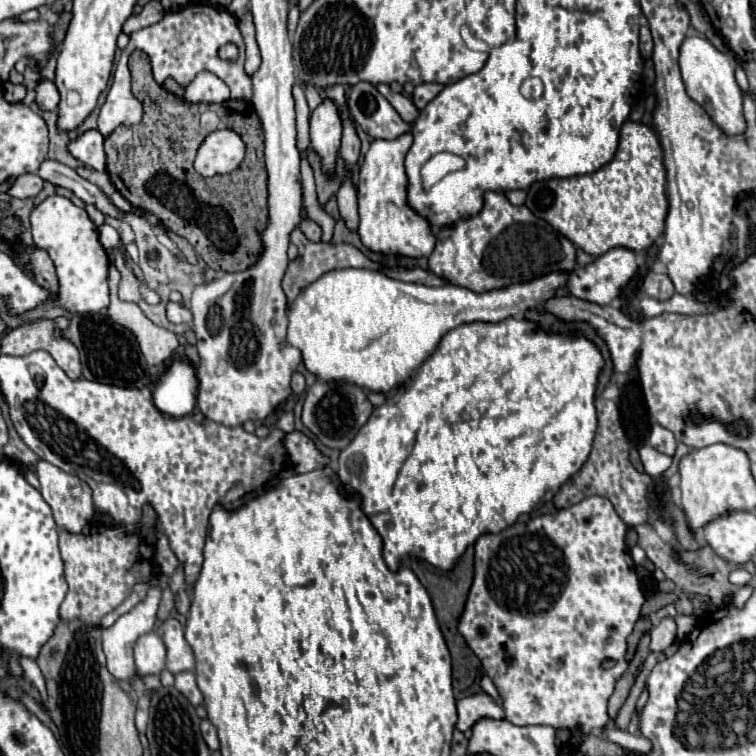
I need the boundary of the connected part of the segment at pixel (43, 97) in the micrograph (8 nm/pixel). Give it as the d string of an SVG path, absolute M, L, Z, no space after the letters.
M41 80L37 84L37 100L41 110L57 110L59 106L59 94L57 94L57 88L53 82L49 80Z

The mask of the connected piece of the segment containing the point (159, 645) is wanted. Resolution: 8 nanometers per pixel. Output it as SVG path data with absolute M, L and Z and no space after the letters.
M147 632L135 642L135 666L139 676L159 674L165 666L165 644L159 634Z

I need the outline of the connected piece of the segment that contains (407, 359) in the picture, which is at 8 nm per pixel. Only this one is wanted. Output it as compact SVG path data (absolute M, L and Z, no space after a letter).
M341 268L321 276L317 282L307 286L297 300L289 306L287 318L289 328L285 340L301 352L305 368L315 374L321 382L339 382L353 384L369 392L391 392L401 382L405 382L421 362L437 348L437 342L449 330L471 324L471 322L503 322L505 318L523 318L529 308L545 302L555 294L559 286L565 286L567 274L547 274L545 278L537 278L533 282L509 286L505 290L493 290L485 294L477 294L463 286L443 284L439 288L401 282L389 278L375 270L357 270L357 268Z

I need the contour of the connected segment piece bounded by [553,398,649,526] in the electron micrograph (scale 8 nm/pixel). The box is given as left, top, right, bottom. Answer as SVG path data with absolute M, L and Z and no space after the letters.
M597 398L595 408L597 408L599 424L597 424L595 440L593 440L593 450L591 450L587 462L583 464L583 468L577 474L573 474L573 478L569 478L569 482L565 482L565 486L555 494L553 506L555 506L555 510L563 510L563 508L569 508L569 506L581 502L587 496L597 494L597 496L611 500L615 512L627 526L645 524L647 522L645 494L647 494L647 486L649 486L649 476L639 474L633 468L633 464L629 462L629 442L621 428L621 422L619 422L617 404L613 400Z

